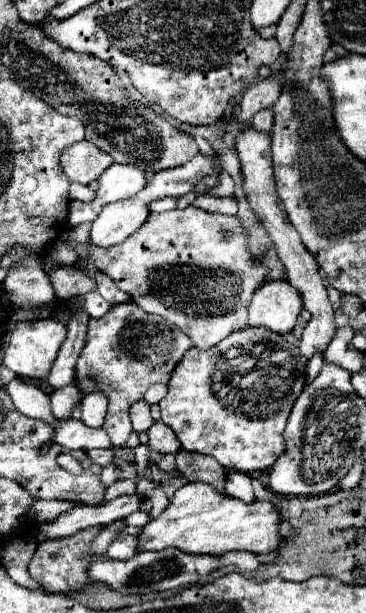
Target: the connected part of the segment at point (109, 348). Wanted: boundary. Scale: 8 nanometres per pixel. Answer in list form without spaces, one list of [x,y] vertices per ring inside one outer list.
[[[133,302],[115,304],[103,318],[89,320],[85,348],[77,360],[75,382],[81,394],[107,394],[109,408],[103,430],[109,434],[113,446],[123,446],[131,434],[131,404],[141,400],[151,384],[165,384],[189,348],[191,340],[181,330],[177,330],[177,326],[159,316],[147,314]]]

